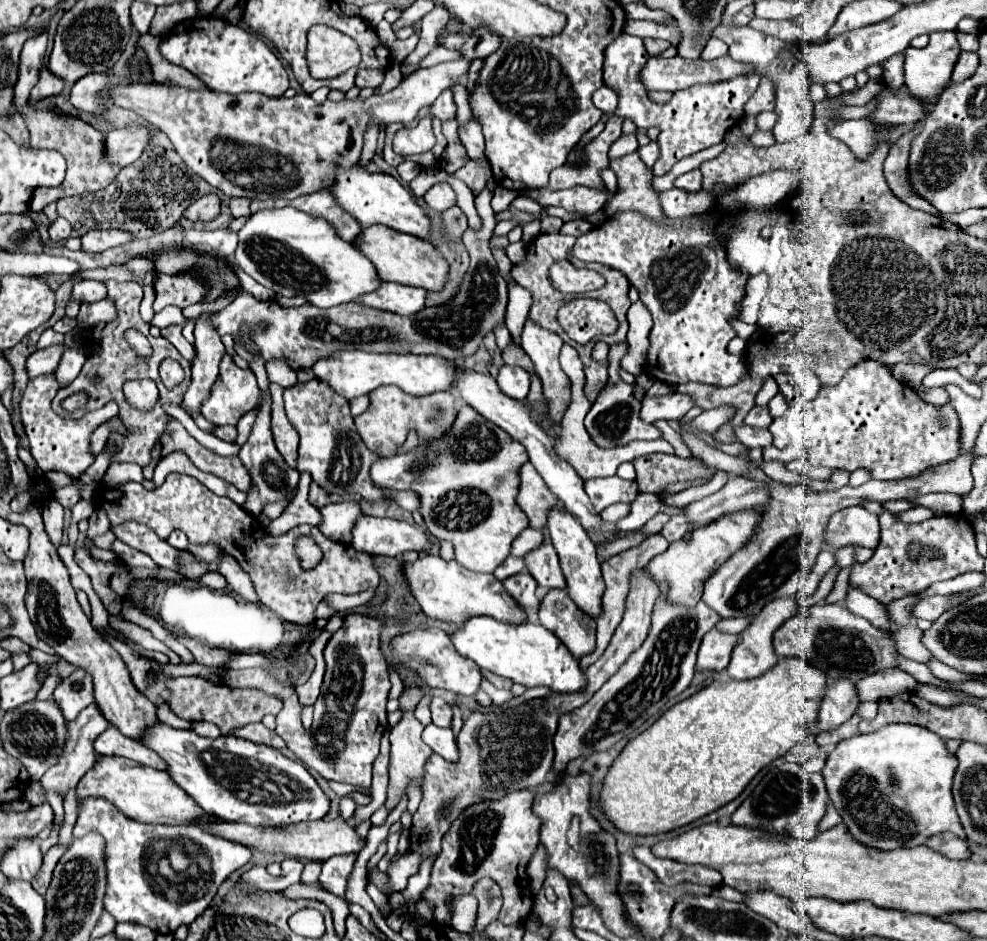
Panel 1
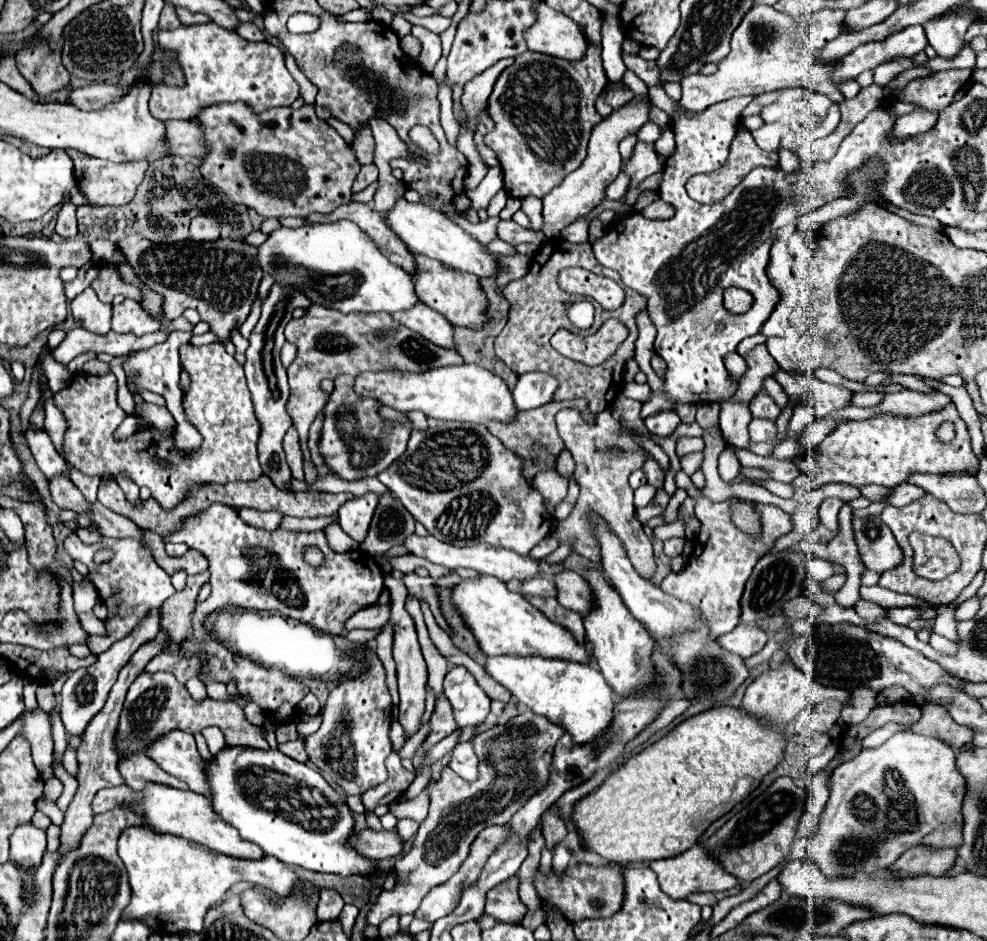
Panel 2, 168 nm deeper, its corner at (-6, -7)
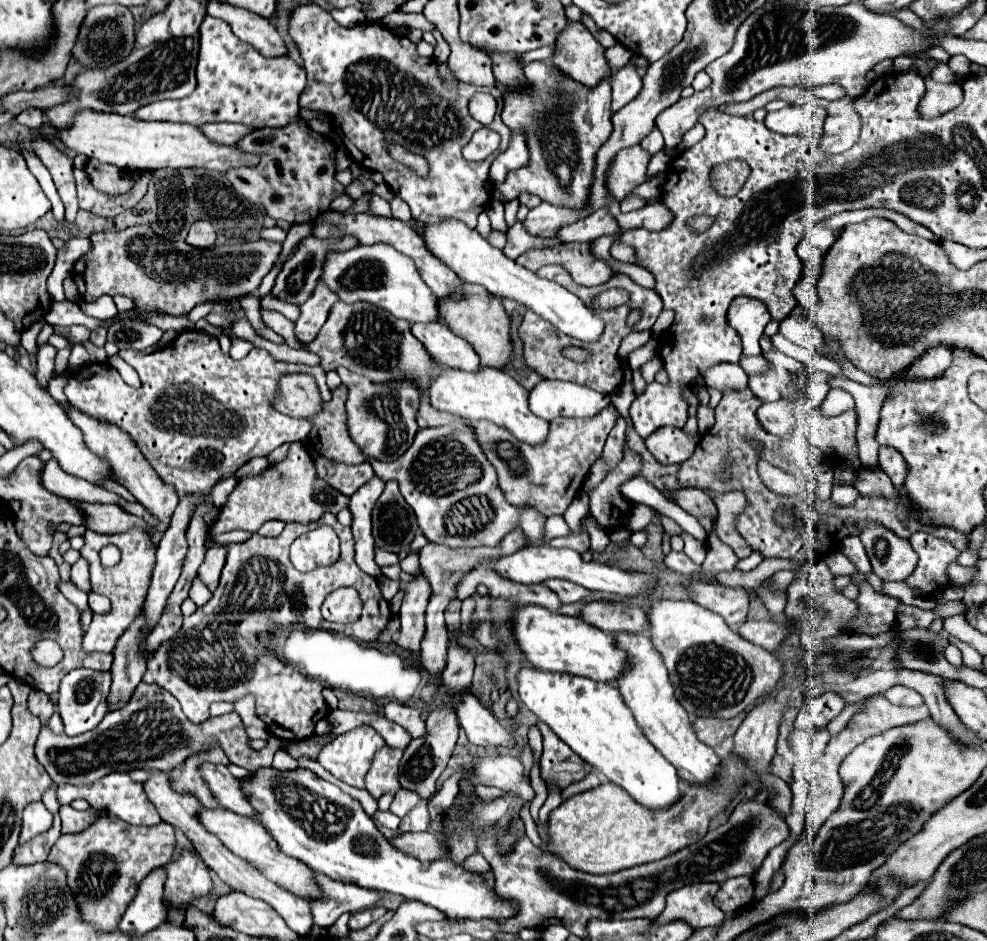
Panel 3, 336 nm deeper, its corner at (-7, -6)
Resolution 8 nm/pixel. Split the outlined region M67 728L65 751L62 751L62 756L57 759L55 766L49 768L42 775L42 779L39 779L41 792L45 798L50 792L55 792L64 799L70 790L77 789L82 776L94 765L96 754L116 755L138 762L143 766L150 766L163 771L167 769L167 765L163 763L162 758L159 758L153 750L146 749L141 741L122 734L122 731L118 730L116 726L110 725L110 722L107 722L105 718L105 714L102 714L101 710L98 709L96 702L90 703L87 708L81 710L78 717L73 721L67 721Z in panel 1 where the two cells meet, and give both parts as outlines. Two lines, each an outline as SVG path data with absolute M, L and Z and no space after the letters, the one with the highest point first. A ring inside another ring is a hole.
M92 702L80 711L78 717L73 721L67 721L68 735L66 737L65 751L62 751L61 758L57 759L55 766L52 766L39 779L43 797L47 797L50 792L55 792L58 796L64 797L70 790L77 789L82 776L94 765L96 753L93 748L94 739L102 734L108 728L110 722L107 722L105 714L98 709L96 702Z
M108 726L102 734L94 739L94 751L97 755L118 756L128 758L131 761L138 762L143 766L150 766L165 771L167 765L163 763L162 758L153 750L146 749L141 741L134 740L118 730L116 726Z

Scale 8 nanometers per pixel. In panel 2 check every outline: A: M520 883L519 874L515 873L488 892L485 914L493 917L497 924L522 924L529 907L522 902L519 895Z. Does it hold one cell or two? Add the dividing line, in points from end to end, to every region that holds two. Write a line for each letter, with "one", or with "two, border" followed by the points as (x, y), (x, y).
A: one

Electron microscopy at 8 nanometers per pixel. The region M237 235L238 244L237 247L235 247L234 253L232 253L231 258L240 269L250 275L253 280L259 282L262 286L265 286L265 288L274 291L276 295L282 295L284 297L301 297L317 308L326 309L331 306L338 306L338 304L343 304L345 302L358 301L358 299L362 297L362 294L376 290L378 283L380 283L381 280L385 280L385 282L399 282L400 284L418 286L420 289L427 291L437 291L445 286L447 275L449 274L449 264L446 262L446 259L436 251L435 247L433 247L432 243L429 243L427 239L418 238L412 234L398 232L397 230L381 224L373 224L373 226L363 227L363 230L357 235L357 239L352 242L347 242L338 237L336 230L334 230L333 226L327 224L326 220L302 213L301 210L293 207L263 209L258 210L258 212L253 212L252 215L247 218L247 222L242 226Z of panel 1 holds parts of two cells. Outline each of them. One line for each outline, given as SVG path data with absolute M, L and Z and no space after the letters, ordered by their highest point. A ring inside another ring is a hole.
M293 207L276 208L276 209L263 209L258 210L258 212L253 212L251 216L247 218L247 222L242 226L242 228L237 233L238 244L235 247L234 253L232 253L232 261L246 274L250 275L253 280L269 288L269 290L274 291L276 295L282 295L284 297L301 297L304 298L309 304L313 304L317 308L330 308L331 306L338 306L338 304L343 304L345 302L355 302L362 297L362 294L366 294L376 290L378 283L381 282L380 277L378 277L377 270L374 264L370 262L370 259L366 258L364 254L356 248L353 242L347 242L338 237L336 230L333 226L326 223L326 220L322 218L315 218L315 216L310 216L310 214L302 213L301 210L295 209Z
M373 224L363 227L357 239L352 242L366 258L370 259L377 270L378 277L385 282L418 286L427 291L440 290L447 282L449 264L427 239L398 232L381 224Z

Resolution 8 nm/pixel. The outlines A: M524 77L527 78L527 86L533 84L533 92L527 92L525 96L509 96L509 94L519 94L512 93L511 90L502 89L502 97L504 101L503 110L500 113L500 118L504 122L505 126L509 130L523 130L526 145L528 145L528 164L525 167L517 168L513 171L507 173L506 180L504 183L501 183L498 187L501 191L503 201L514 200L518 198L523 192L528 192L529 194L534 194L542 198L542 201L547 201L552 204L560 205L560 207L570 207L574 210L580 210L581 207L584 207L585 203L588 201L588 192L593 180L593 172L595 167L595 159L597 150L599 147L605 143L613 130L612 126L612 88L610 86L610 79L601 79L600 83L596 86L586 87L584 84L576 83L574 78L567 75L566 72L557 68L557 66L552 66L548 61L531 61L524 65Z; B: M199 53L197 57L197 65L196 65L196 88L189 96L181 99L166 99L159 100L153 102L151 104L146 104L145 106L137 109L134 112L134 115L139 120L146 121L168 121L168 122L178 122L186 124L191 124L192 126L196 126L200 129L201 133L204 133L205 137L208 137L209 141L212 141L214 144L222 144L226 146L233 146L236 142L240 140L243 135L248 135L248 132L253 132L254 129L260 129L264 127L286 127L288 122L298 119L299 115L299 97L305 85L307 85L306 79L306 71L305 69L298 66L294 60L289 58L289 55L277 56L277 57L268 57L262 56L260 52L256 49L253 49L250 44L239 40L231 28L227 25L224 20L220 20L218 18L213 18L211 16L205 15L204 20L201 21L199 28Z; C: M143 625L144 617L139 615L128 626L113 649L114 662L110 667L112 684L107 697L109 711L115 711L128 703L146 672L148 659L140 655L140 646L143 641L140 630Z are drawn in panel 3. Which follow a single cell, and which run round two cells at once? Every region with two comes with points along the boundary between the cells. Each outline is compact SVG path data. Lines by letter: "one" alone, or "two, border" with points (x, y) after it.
A: one
B: two, border (197, 126), (212, 121), (232, 121), (254, 128)
C: one

